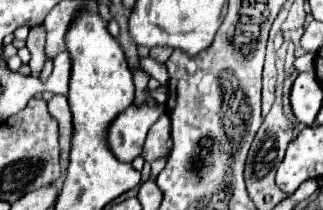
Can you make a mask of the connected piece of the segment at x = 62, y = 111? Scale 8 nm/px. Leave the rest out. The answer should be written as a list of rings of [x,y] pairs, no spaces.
[[[55,94],[49,102],[49,112],[53,118],[57,118],[59,122],[59,144],[61,144],[61,178],[55,182],[57,190],[61,190],[63,186],[63,176],[67,172],[67,162],[69,162],[69,152],[71,152],[71,128],[73,128],[73,120],[71,120],[71,110],[69,110],[69,104],[67,104],[67,98],[61,96],[61,94]]]

